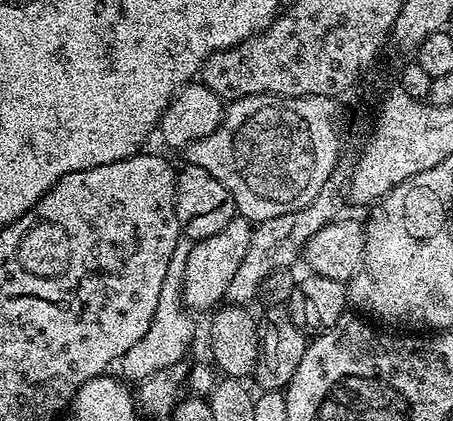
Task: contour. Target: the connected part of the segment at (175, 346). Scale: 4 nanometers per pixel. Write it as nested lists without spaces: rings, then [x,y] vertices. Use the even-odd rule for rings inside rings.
[[[168,273],[162,280],[162,289],[158,298],[158,307],[154,310],[154,318],[141,341],[136,342],[119,360],[118,366],[122,368],[121,377],[127,381],[141,382],[154,376],[156,371],[165,369],[170,364],[183,361],[187,355],[194,338],[193,315],[184,307],[181,298],[181,286],[184,280],[168,280]]]

